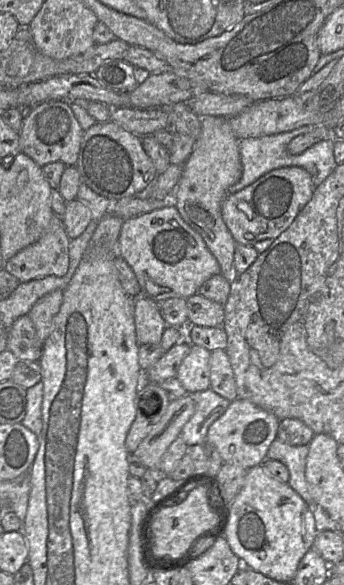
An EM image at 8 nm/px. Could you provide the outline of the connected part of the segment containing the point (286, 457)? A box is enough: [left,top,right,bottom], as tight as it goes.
[267,438,315,512]

